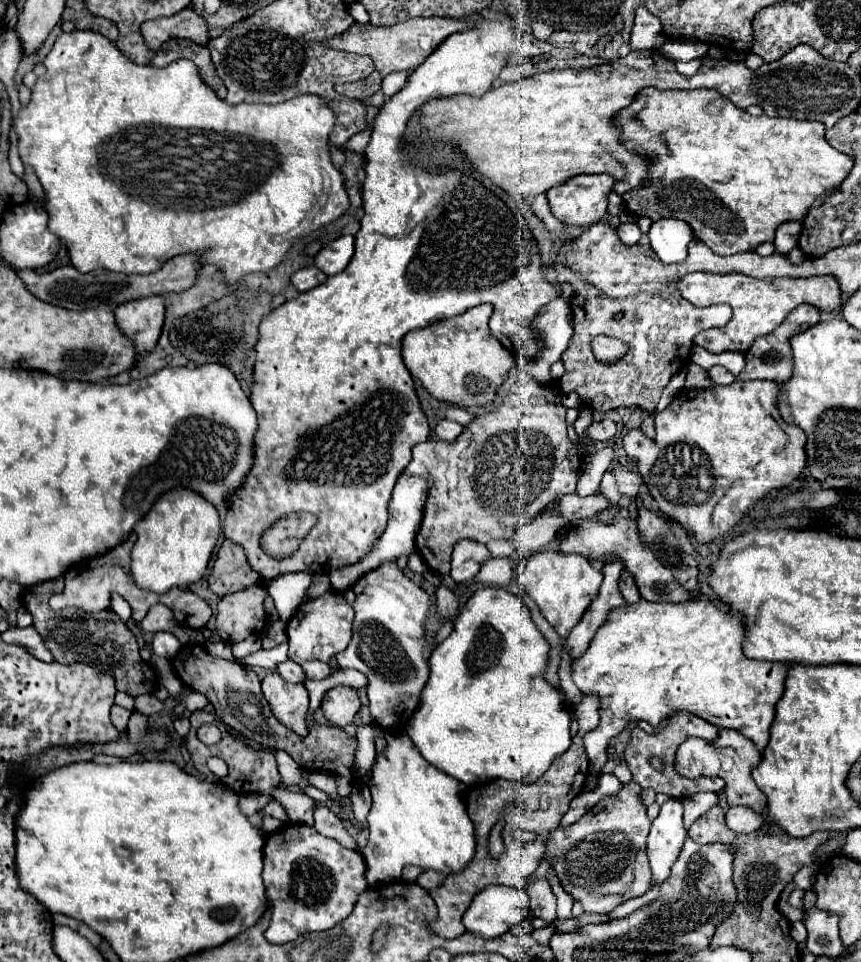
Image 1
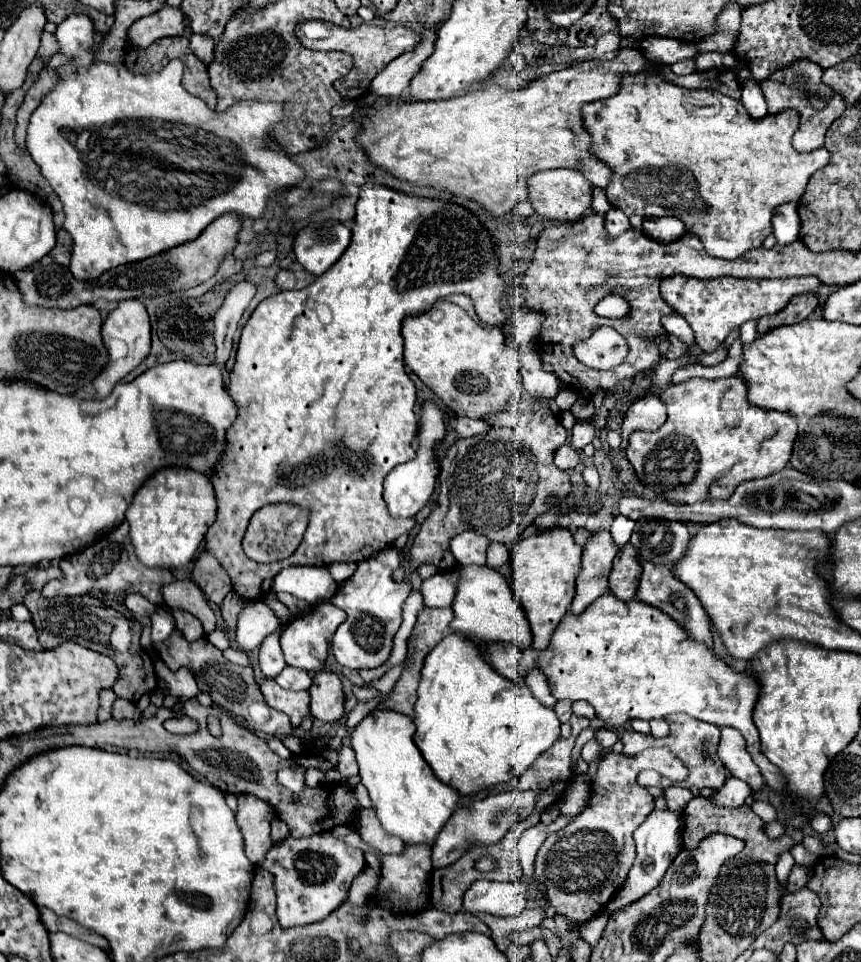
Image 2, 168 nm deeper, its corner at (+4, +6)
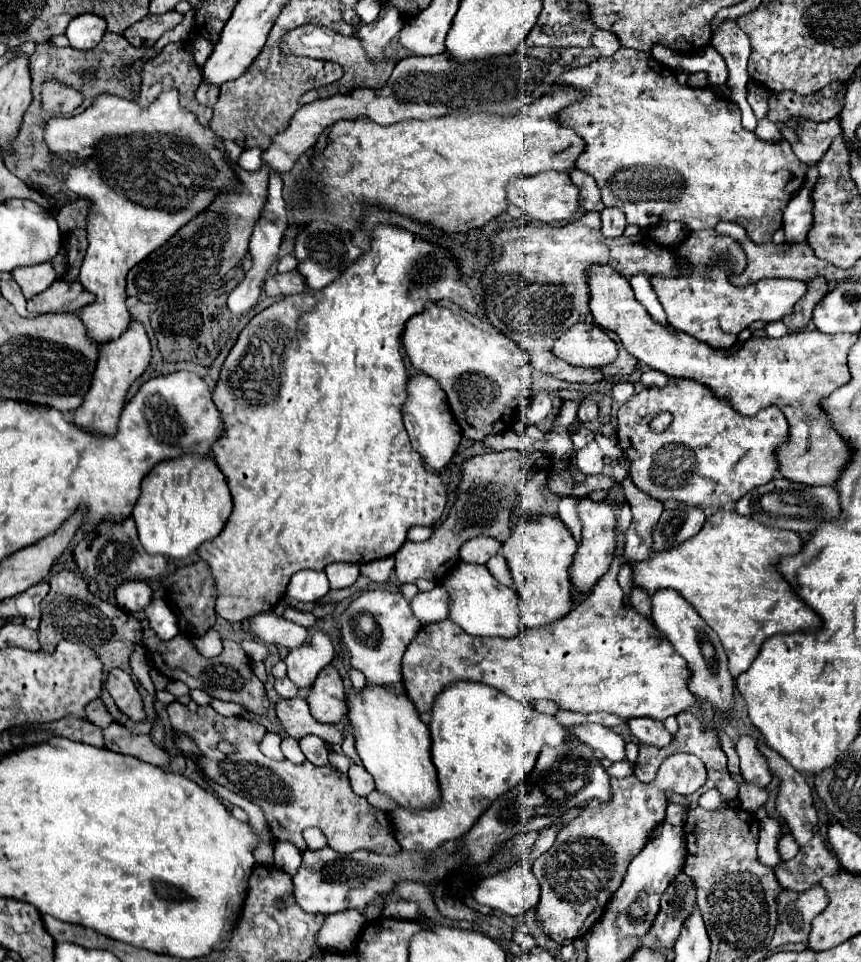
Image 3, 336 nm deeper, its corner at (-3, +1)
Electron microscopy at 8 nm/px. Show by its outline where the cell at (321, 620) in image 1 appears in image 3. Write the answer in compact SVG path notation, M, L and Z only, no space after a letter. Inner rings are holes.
M316 630L310 636L310 644L302 644L300 648L292 648L284 658L288 666L288 678L300 686L312 686L318 672L324 670L334 658L334 646L326 632Z

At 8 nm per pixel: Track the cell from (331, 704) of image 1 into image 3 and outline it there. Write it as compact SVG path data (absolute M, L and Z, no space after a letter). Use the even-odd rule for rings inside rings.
M326 666L318 674L306 700L310 704L312 716L320 722L336 724L336 722L342 722L346 718L344 684L342 684L340 674L332 666Z

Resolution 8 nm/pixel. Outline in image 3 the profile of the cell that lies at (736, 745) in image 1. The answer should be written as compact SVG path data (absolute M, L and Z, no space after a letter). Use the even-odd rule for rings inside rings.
M740 736L736 742L736 754L740 758L740 774L746 782L764 788L770 784L772 774L766 766L766 758L756 750L756 740L752 736Z

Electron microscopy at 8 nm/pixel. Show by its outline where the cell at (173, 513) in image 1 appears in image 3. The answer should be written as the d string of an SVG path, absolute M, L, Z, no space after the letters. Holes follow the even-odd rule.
M180 456L160 462L142 482L142 494L134 506L132 518L140 542L148 554L160 554L184 560L200 548L202 542L216 538L232 512L232 498L224 474L212 458Z

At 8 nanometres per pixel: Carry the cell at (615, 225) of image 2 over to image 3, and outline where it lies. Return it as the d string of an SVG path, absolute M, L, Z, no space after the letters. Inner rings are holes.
M604 208L602 210L602 232L604 236L622 236L626 228L626 218L616 208Z

